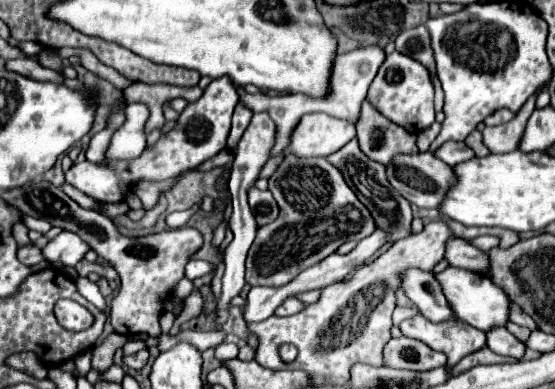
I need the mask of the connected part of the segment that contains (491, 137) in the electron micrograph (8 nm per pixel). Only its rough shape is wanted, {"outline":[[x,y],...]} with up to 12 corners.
{"outline":[[536,96],[508,124],[484,128],[492,154],[516,150]]}

